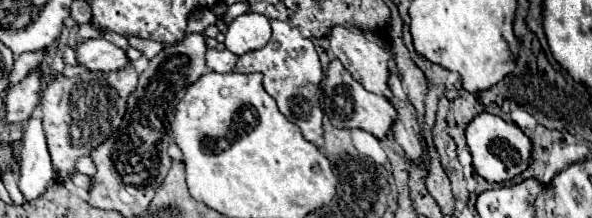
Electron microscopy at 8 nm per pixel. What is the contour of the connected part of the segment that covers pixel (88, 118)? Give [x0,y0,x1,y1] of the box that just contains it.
[42,67,138,183]

